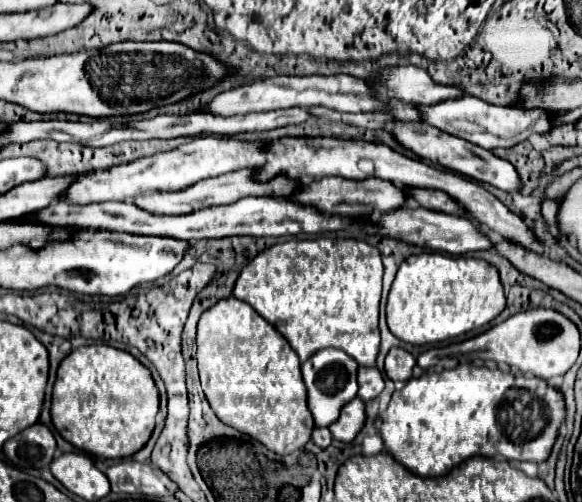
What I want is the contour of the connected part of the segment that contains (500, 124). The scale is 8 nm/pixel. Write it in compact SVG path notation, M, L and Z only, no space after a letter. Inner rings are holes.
M459 97L459 101L441 101L439 105L423 105L423 117L427 117L427 121L423 123L429 123L429 125L435 125L455 137L461 137L461 139L467 139L483 149L495 149L495 147L513 147L521 141L525 141L531 133L545 133L549 131L553 125L551 125L551 119L549 115L545 115L541 109L531 109L531 111L521 111L521 109L513 109L513 107L495 107L495 105L489 105L477 97Z

